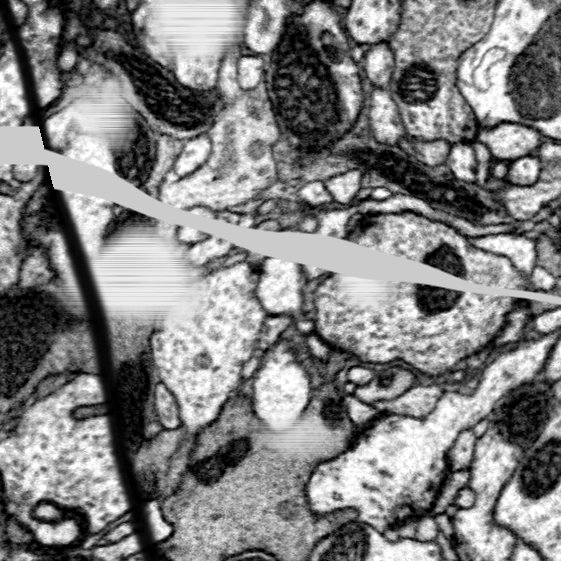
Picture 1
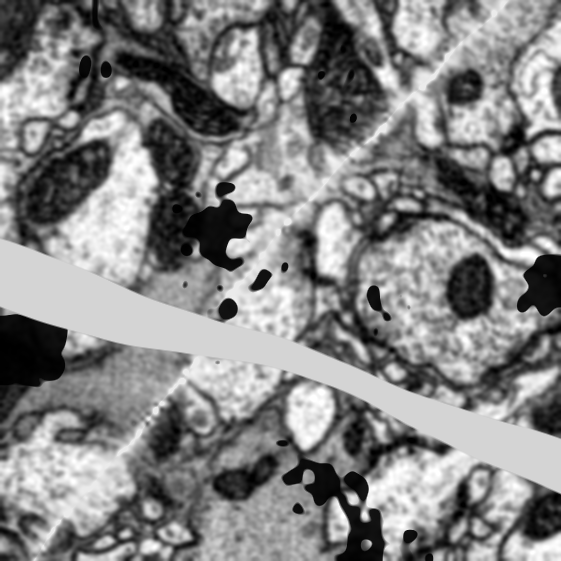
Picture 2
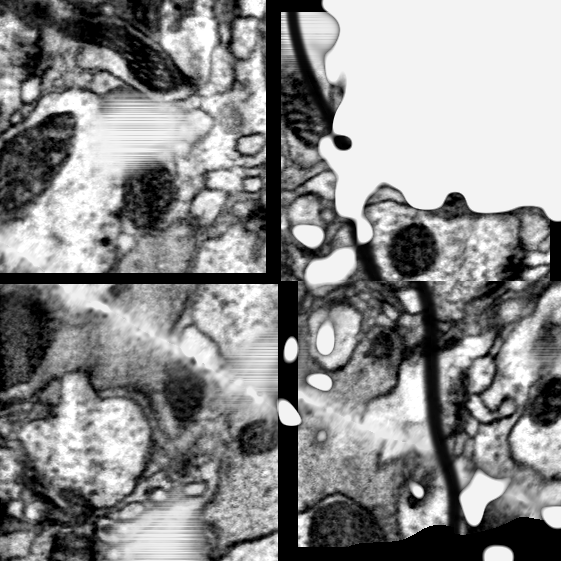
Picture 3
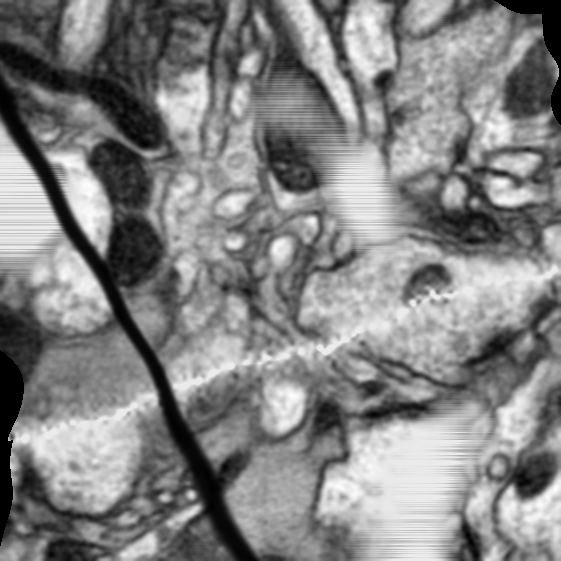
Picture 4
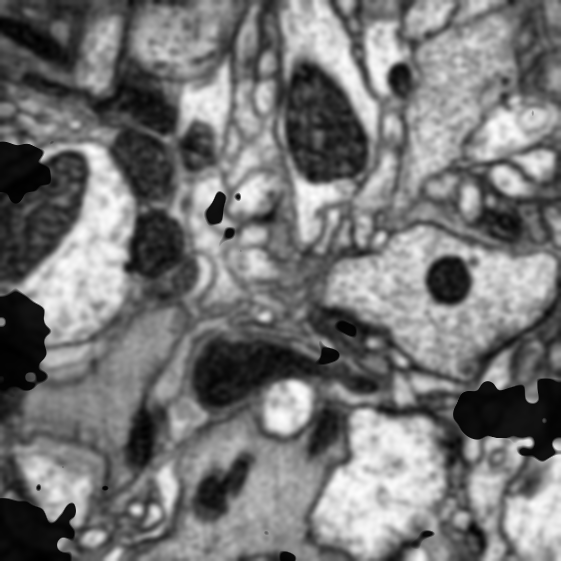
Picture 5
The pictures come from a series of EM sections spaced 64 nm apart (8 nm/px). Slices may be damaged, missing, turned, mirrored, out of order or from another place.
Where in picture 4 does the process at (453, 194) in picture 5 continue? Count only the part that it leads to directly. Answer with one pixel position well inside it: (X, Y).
(422, 186)

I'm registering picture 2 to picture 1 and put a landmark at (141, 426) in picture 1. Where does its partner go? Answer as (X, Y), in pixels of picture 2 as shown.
(174, 431)

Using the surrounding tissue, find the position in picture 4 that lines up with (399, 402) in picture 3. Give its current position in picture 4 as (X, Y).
(354, 465)

